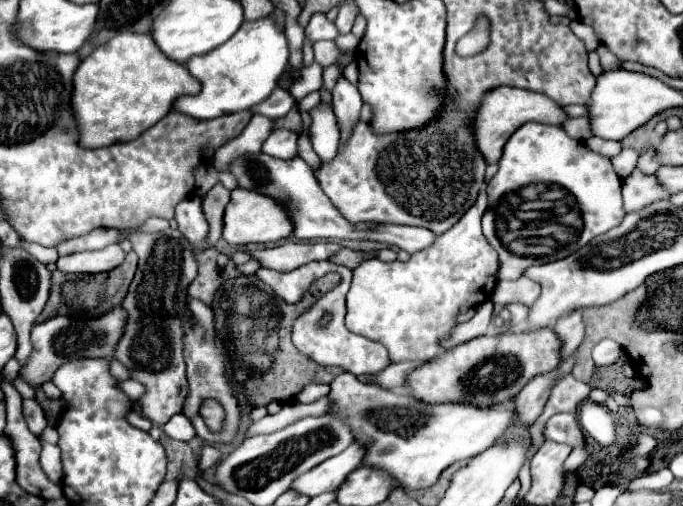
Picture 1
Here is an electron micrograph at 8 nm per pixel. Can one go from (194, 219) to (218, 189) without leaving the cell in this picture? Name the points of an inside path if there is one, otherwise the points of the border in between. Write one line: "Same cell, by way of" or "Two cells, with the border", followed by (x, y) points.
Two cells, with the border (202, 198), (203, 212), (205, 218), (208, 220), (209, 223), (209, 235), (207, 238), (209, 247)

